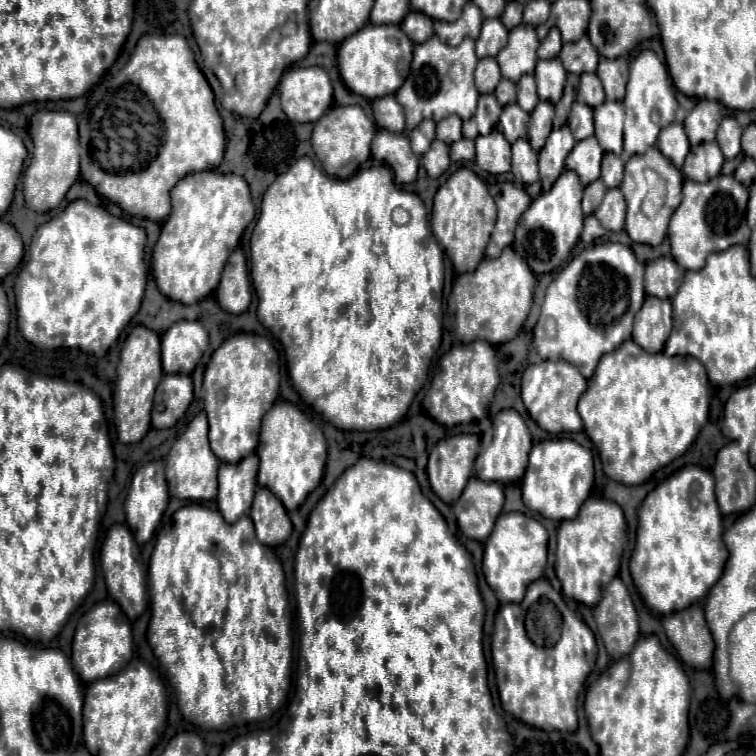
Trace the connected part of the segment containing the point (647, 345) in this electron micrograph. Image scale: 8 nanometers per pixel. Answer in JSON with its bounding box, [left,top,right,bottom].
[634,296,672,352]

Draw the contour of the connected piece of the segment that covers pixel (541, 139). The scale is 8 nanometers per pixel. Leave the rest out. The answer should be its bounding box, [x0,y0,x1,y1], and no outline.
[528,102,554,150]

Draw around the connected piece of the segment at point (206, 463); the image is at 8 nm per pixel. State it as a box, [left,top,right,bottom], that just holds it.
[166,412,220,500]

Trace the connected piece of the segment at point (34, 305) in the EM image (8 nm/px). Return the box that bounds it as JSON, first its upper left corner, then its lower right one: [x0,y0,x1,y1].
[14,200,146,356]

